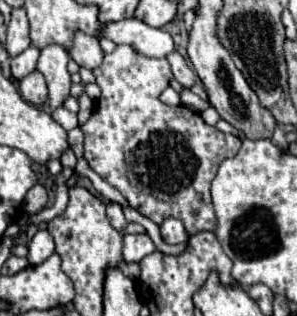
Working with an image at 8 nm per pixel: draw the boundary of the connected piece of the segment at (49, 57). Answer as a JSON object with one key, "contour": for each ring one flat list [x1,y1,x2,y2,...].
{"contour":[[49,44,49,46,41,48,37,70,47,80,47,86,49,86,49,102,51,102,49,106,51,106,51,110,63,106,65,98,69,96,71,76,67,72,67,62,69,62,69,54,67,54,67,50,63,46]]}

